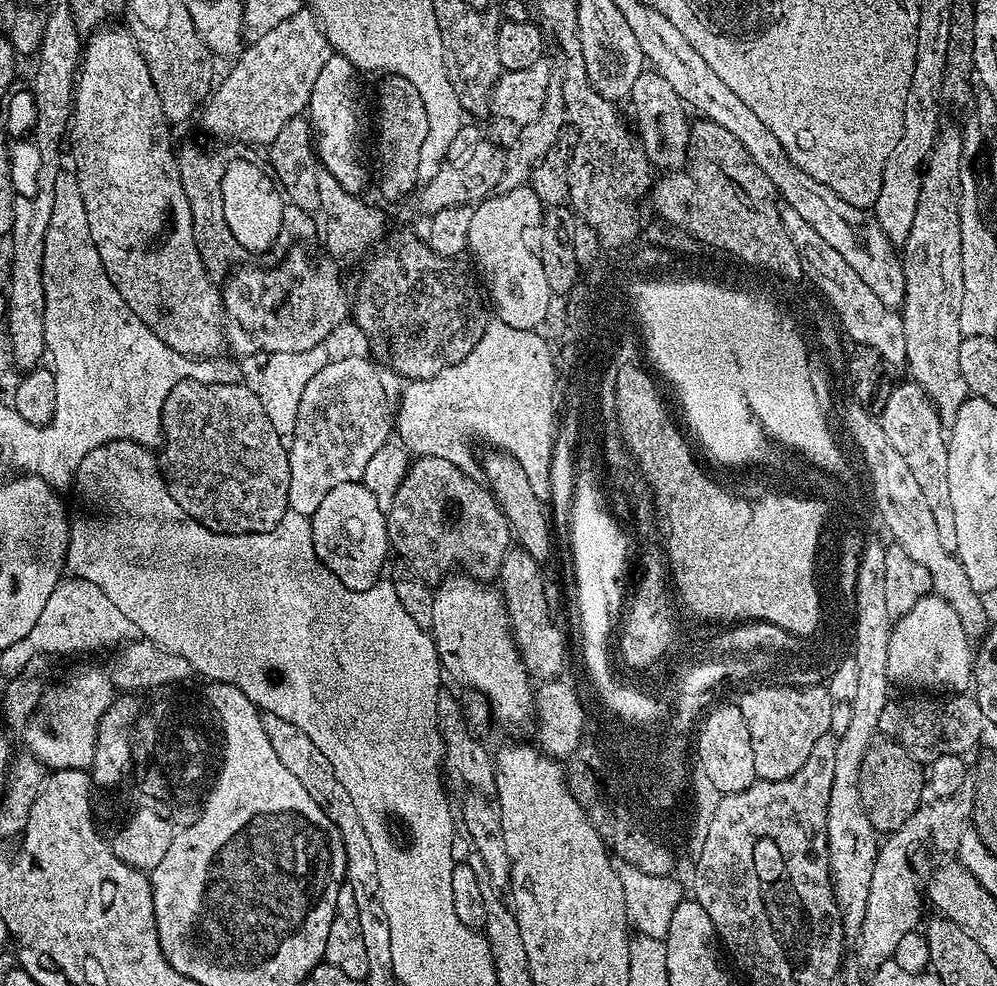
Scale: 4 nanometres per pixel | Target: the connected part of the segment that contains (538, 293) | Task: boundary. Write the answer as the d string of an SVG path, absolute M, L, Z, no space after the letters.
M531 186L503 192L493 194L473 207L472 218L468 223L467 247L482 272L481 279L485 280L483 283L487 295L499 320L518 330L536 330L547 318L554 295L547 285L537 249L528 245L524 231L541 227L542 205Z

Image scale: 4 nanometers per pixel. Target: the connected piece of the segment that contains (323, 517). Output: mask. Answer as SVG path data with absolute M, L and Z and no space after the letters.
M342 482L326 494L322 506L310 517L312 541L319 560L355 592L374 586L381 579L384 559L390 556L388 521L374 494L361 482Z

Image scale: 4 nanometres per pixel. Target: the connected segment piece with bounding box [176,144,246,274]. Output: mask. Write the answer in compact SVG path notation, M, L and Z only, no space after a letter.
M196 144L179 145L176 152L176 165L182 182L182 190L186 190L186 198L190 202L190 214L194 226L194 242L198 246L198 254L202 258L209 273L216 274L219 268L227 264L239 265L240 259L246 256L246 251L233 238L230 226L226 224L222 210L221 169L204 168L204 152Z

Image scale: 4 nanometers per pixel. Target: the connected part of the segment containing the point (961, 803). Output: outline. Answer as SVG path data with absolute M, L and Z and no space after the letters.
M967 782L959 787L954 794L949 797L935 797L927 802L921 803L918 810L897 832L889 832L883 837L879 845L876 861L874 862L874 878L870 878L870 898L866 898L866 918L862 918L862 930L856 944L856 960L867 970L875 970L880 965L893 959L898 942L906 938L906 934L917 931L920 920L920 907L925 907L926 900L922 895L922 880L916 877L916 868L908 861L908 851L916 848L919 844L929 844L936 852L948 852L944 854L956 854L960 848L960 843L964 840L964 835L969 835L972 815L974 814L974 786Z

